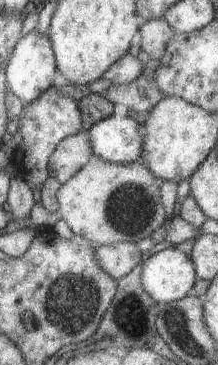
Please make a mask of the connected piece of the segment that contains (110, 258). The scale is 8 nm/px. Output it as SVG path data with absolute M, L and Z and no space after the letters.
M117 242L95 246L94 256L101 269L113 279L121 279L141 263L141 252L134 243Z

